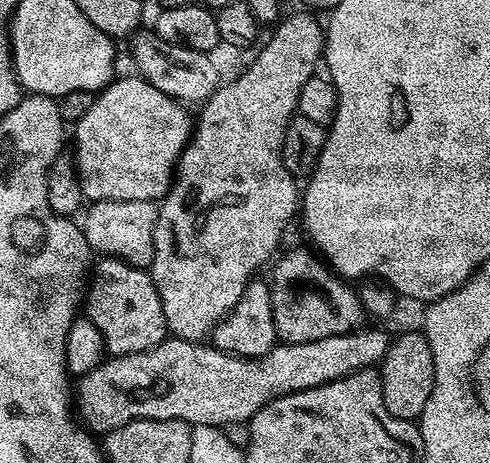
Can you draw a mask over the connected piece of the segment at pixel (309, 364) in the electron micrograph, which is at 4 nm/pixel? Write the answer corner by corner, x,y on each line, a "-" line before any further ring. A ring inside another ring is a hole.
357,329
345,335
322,337
322,341
280,341
258,359
242,359
239,355
220,351
214,345
169,337
149,351
105,358
104,362
90,369
90,373
79,376
74,387
74,411
79,422
93,433
107,433
139,419
181,419
193,425
214,425
222,428
227,428
228,423
244,425
271,399
314,389
318,385
326,385
335,379
352,375
355,371
375,368
384,360
384,354
390,346
390,335
384,331
364,330

